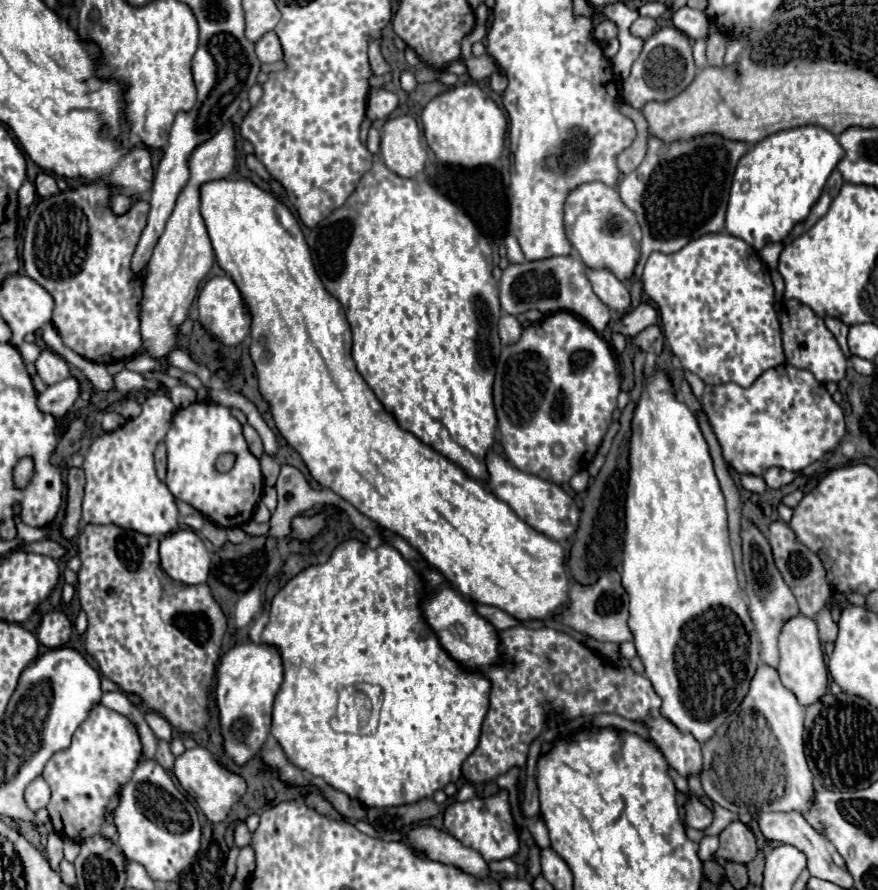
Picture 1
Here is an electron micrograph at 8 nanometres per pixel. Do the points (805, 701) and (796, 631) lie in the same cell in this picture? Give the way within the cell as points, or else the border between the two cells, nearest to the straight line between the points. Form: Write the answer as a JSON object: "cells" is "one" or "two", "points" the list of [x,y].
{"cells":"one","points":[[803,666]]}

